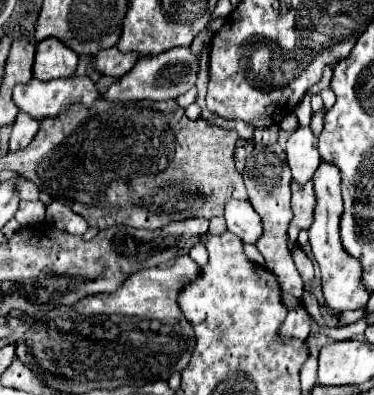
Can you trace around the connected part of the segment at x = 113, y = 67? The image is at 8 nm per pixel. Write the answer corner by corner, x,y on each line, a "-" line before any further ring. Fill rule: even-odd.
112,47
112,49
106,49
106,51
100,51
94,59
96,63
96,69
102,71
104,75
112,75
112,77
122,77
126,75
134,63
138,61
140,55
134,55
132,53
120,53
118,47

